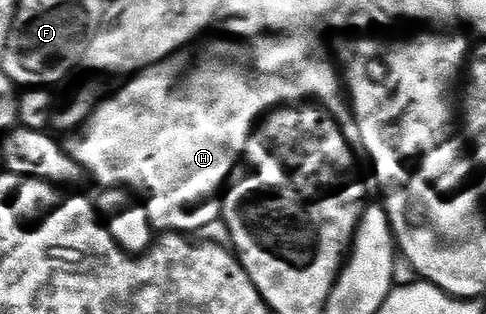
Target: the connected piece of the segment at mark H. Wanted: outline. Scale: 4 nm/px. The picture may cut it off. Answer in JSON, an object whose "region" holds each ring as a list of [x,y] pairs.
{"region":[[[299,31],[257,36],[254,40],[243,42],[208,44],[197,52],[181,50],[153,68],[137,72],[117,96],[109,100],[107,97],[96,105],[95,112],[78,134],[67,137],[70,158],[74,158],[74,162],[78,162],[89,177],[93,176],[101,189],[123,188],[133,193],[144,192],[142,203],[146,214],[153,229],[161,233],[193,234],[210,227],[215,220],[217,223],[221,219],[217,197],[237,171],[257,124],[268,113],[285,106],[315,102],[323,106],[337,123],[345,123],[344,136],[349,144],[360,144],[358,122],[351,115],[349,101],[342,95],[342,80],[337,65],[330,52],[328,57],[323,42],[312,35],[316,34]]]}

